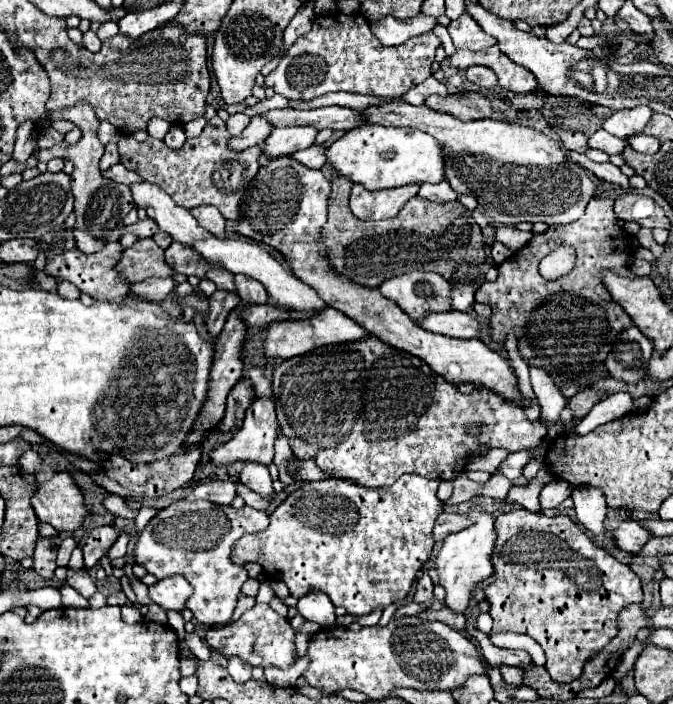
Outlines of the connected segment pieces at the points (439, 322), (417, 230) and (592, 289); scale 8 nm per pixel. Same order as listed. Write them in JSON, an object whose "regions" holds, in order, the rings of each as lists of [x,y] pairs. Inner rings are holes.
{"regions":[[[[430,312],[418,322],[428,332],[452,336],[452,338],[478,338],[480,322],[464,312]]],[[[336,176],[332,180],[328,220],[320,236],[320,242],[326,246],[328,262],[338,276],[344,276],[350,282],[366,288],[378,288],[384,280],[404,274],[408,270],[430,270],[438,272],[444,278],[450,278],[452,270],[458,264],[482,264],[486,260],[484,256],[476,256],[484,252],[474,252],[482,248],[484,238],[476,228],[472,212],[464,208],[458,200],[434,204],[416,196],[404,204],[398,216],[374,222],[354,218],[348,206],[350,188],[352,182],[348,178]]],[[[592,198],[592,202],[588,202],[586,212],[580,220],[564,224],[564,226],[552,226],[544,234],[532,236],[532,240],[524,248],[520,248],[516,254],[512,254],[506,262],[502,262],[498,266],[498,278],[494,282],[484,282],[480,286],[480,290],[476,292],[476,302],[488,304],[492,308],[492,316],[490,316],[492,340],[496,344],[504,346],[506,336],[512,332],[518,340],[518,352],[528,366],[540,368],[548,374],[560,374],[560,376],[562,374],[582,374],[582,372],[594,370],[604,364],[616,338],[622,334],[622,330],[626,330],[632,324],[630,316],[618,304],[612,302],[612,298],[610,298],[608,290],[602,286],[600,274],[598,274],[604,268],[618,270],[618,272],[630,272],[628,264],[630,264],[632,246],[628,240],[624,240],[628,236],[618,228],[612,206],[614,206],[612,198]],[[562,244],[574,246],[576,266],[558,280],[542,278],[542,274],[538,272],[540,260]]]]}

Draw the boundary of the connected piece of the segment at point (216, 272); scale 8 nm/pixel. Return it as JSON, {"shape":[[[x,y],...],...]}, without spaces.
{"shape":[[[210,268],[210,270],[208,270],[208,274],[206,274],[206,278],[208,278],[208,280],[212,280],[220,290],[236,292],[236,290],[234,290],[234,282],[232,282],[234,274],[232,274],[232,272],[228,272],[228,270],[222,270],[222,268]]]}

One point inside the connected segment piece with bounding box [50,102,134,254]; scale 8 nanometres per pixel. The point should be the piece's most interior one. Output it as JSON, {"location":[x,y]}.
{"location":[100,207]}

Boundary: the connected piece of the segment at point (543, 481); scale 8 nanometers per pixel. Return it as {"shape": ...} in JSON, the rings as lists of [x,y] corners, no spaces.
{"shape":[[[542,464],[538,476],[536,476],[534,480],[530,480],[528,486],[522,486],[520,492],[510,492],[506,500],[512,502],[512,504],[520,504],[520,506],[524,506],[524,508],[530,510],[530,512],[540,512],[538,494],[540,494],[540,490],[542,490],[552,478],[554,478],[554,476],[552,476],[552,472],[548,470],[548,466]]]}

